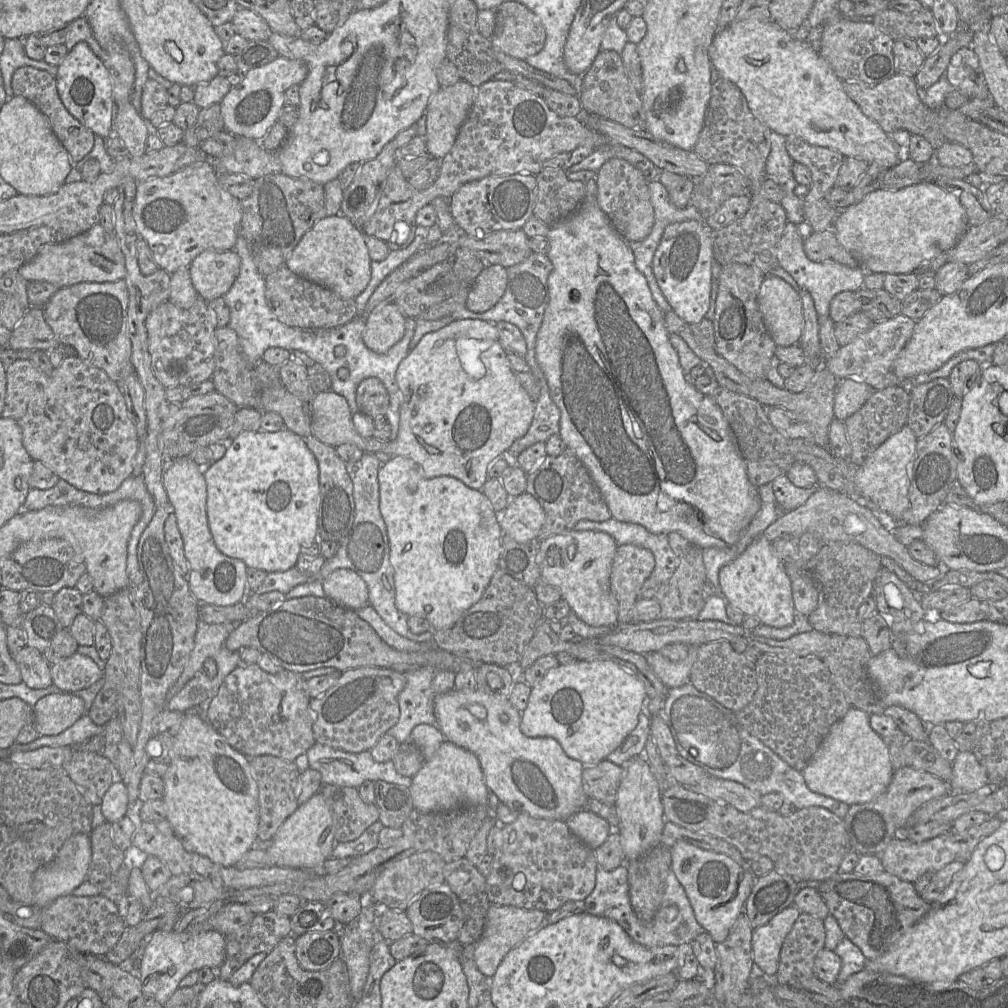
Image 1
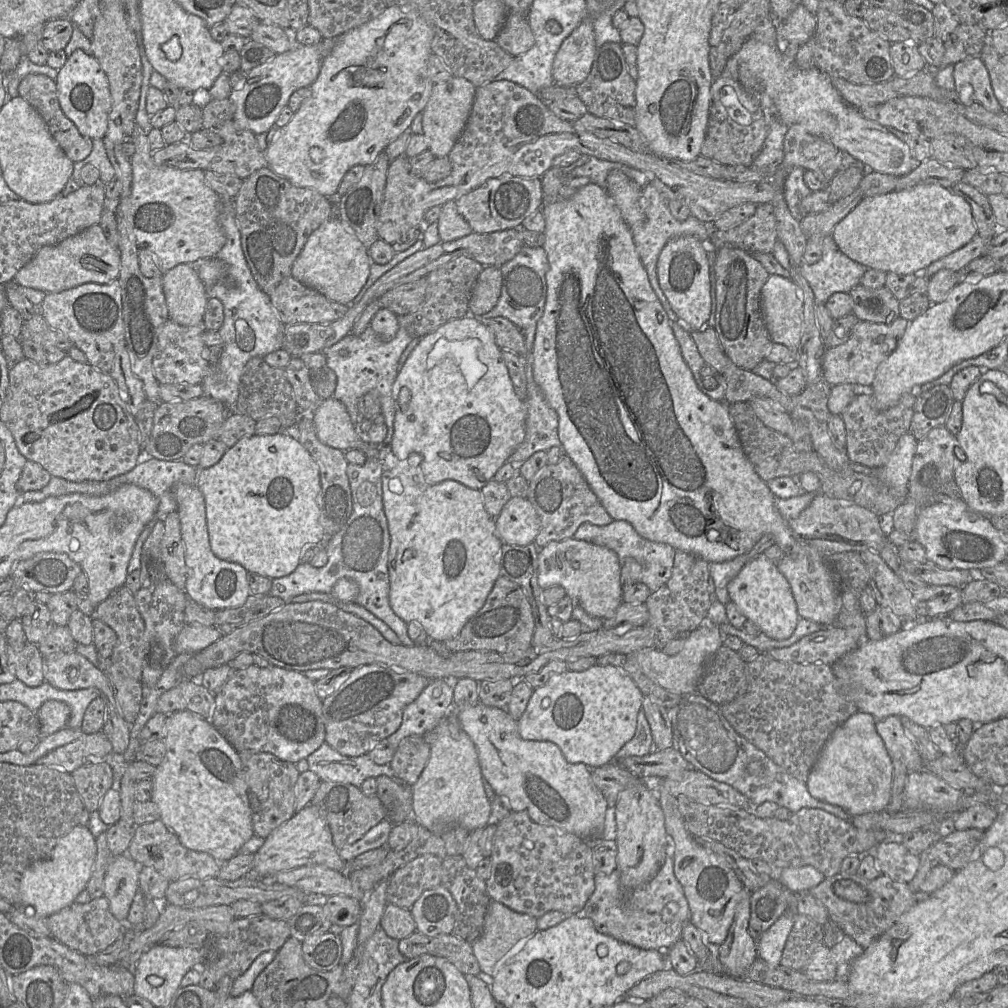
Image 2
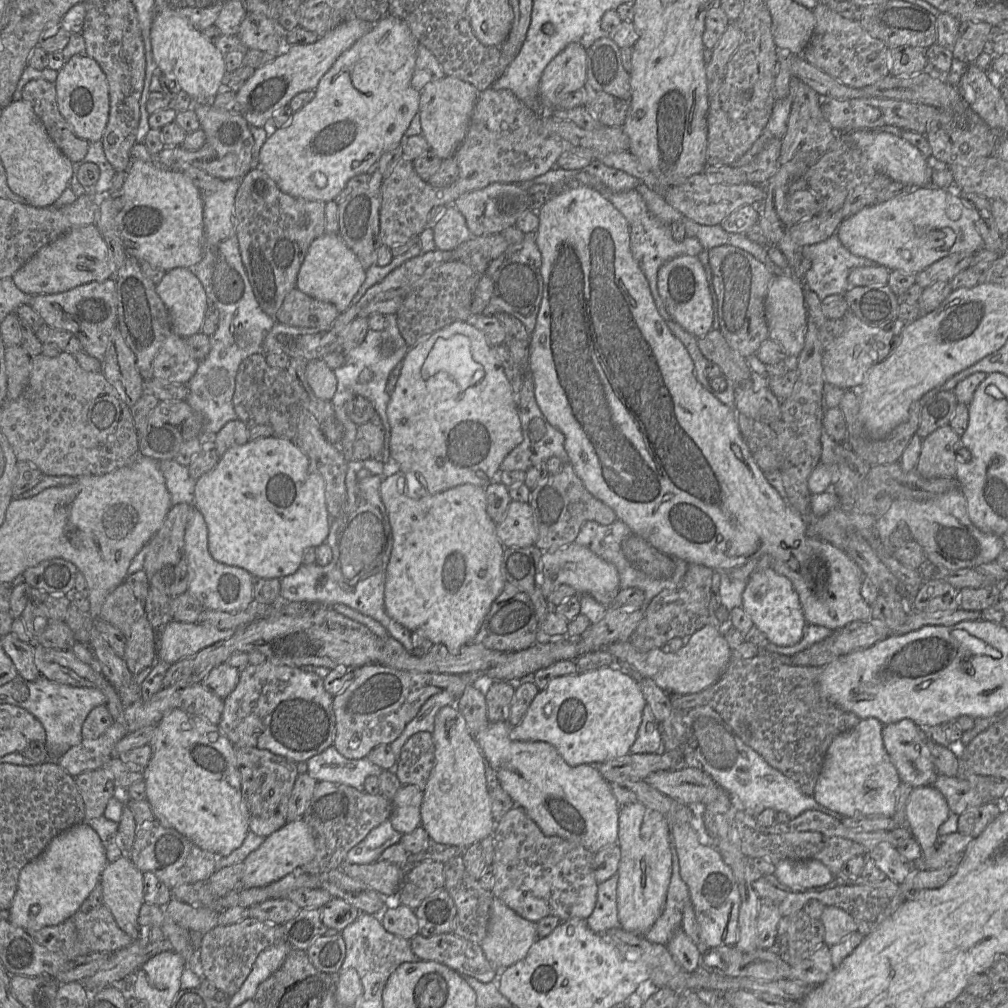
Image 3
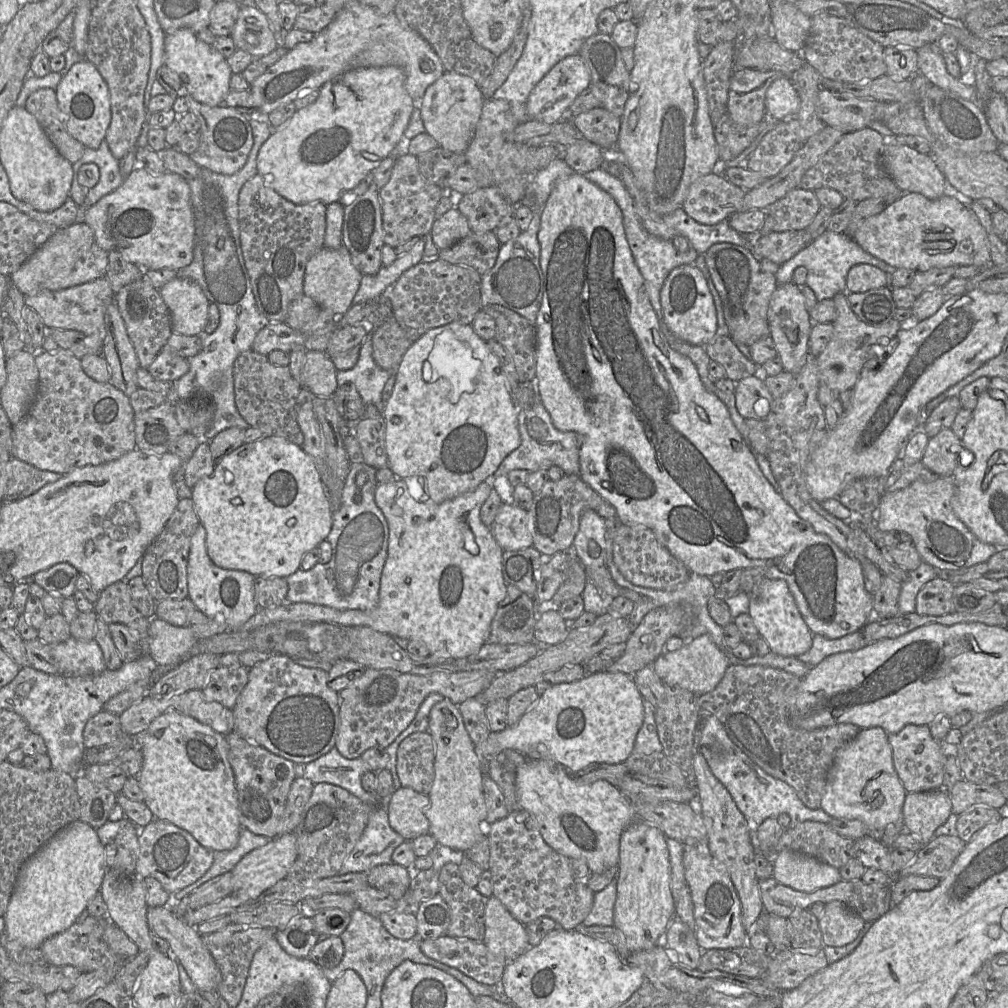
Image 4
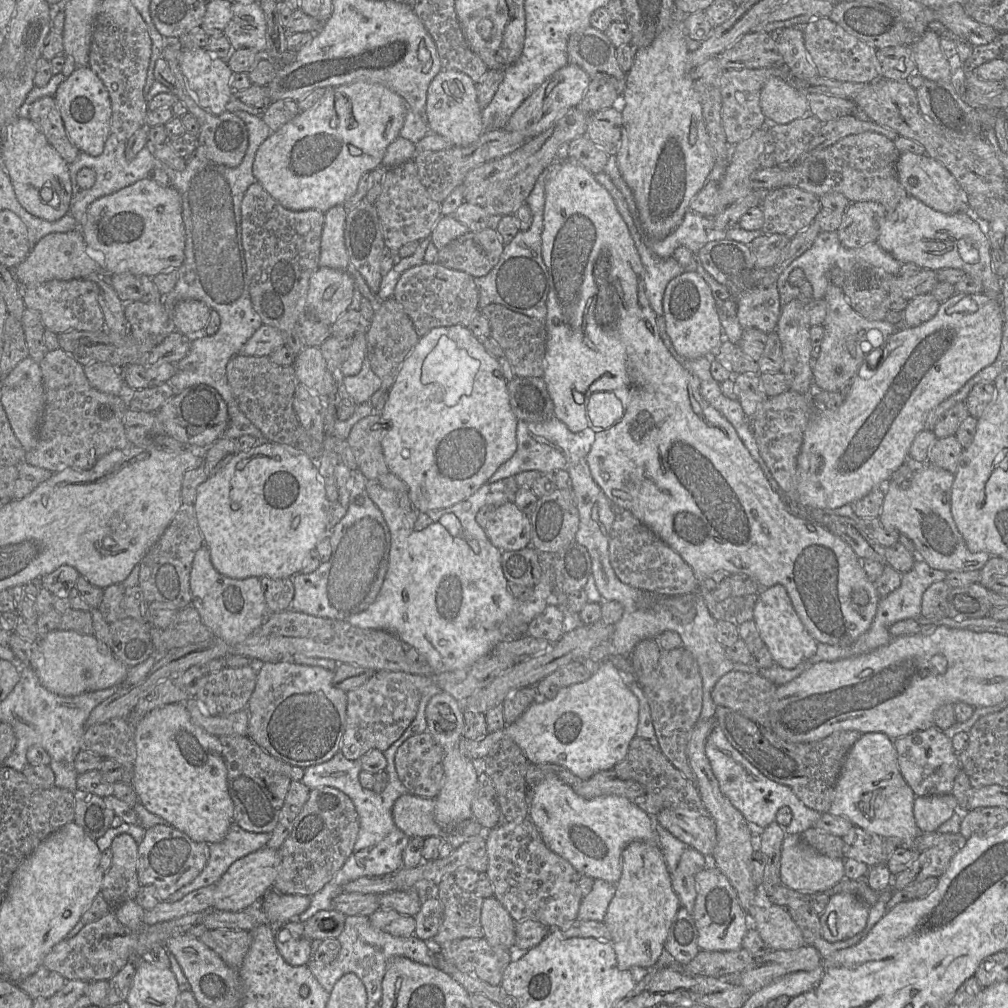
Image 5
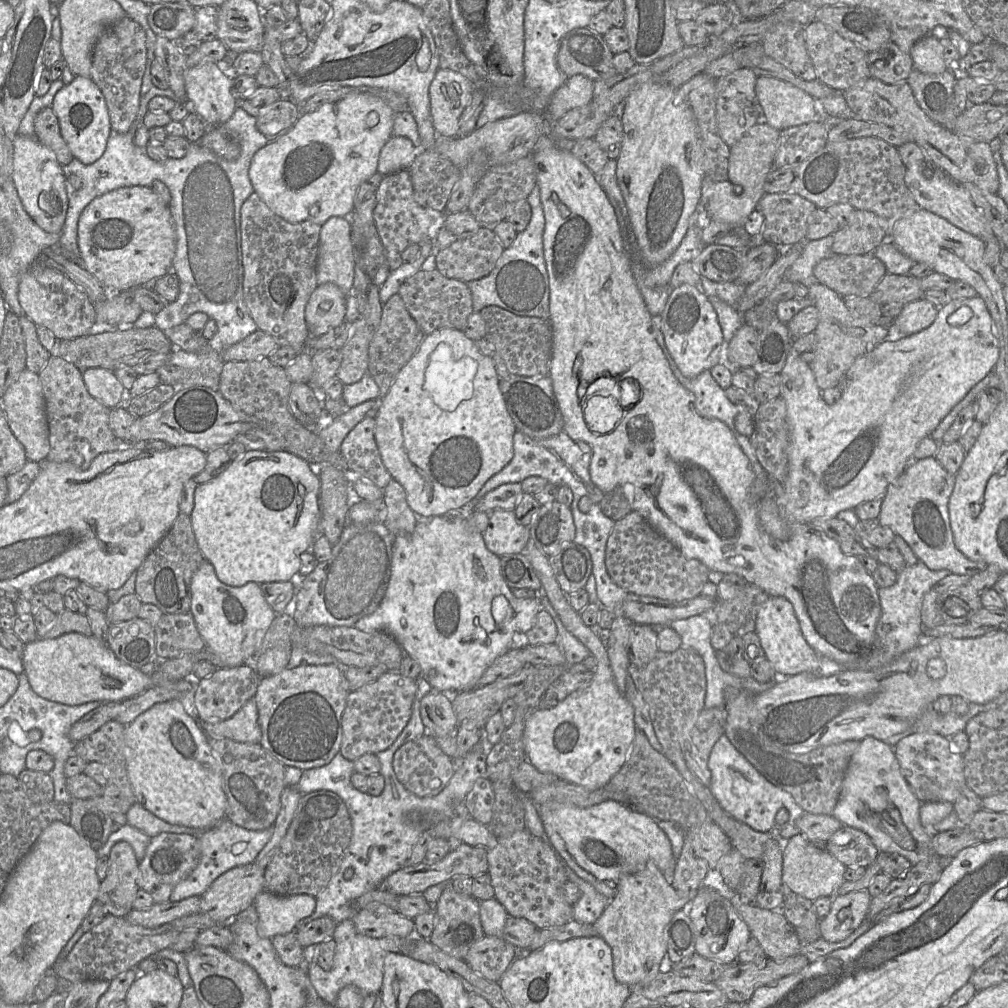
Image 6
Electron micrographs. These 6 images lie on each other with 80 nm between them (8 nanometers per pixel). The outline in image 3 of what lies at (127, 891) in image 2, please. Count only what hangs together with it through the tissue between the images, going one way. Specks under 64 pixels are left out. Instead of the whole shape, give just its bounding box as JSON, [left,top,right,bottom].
[100,856,143,940]

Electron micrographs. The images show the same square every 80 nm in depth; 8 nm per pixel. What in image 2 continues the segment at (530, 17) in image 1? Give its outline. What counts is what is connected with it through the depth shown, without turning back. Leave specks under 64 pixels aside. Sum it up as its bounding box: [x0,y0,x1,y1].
[495,11,534,57]

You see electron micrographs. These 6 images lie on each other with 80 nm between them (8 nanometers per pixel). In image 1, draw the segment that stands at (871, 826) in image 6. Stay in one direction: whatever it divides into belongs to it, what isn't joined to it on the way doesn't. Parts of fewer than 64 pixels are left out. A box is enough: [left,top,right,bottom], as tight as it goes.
[801,707,894,806]

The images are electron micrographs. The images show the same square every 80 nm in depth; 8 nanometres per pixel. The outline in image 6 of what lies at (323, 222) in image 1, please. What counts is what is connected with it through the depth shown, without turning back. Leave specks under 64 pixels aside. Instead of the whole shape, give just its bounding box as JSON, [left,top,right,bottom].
[305,283,347,338]

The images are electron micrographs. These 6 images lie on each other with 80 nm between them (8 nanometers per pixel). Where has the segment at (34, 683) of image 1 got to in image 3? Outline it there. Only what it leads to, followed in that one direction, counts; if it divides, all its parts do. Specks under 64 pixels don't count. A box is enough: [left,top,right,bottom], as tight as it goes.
[1,631,40,681]

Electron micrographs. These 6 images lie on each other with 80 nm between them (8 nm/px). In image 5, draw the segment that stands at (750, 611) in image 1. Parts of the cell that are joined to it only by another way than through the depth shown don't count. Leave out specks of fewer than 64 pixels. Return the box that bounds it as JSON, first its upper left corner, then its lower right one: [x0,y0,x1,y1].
[753,584,818,669]

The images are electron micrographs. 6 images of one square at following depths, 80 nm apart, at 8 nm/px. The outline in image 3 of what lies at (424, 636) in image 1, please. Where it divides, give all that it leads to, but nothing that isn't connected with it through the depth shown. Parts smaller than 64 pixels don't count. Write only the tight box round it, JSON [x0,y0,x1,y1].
[280,461,413,652]

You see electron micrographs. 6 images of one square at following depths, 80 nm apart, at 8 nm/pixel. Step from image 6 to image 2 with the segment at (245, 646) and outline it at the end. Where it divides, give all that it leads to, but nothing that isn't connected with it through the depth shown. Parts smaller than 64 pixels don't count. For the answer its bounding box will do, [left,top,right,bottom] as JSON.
[172,483,250,611]

